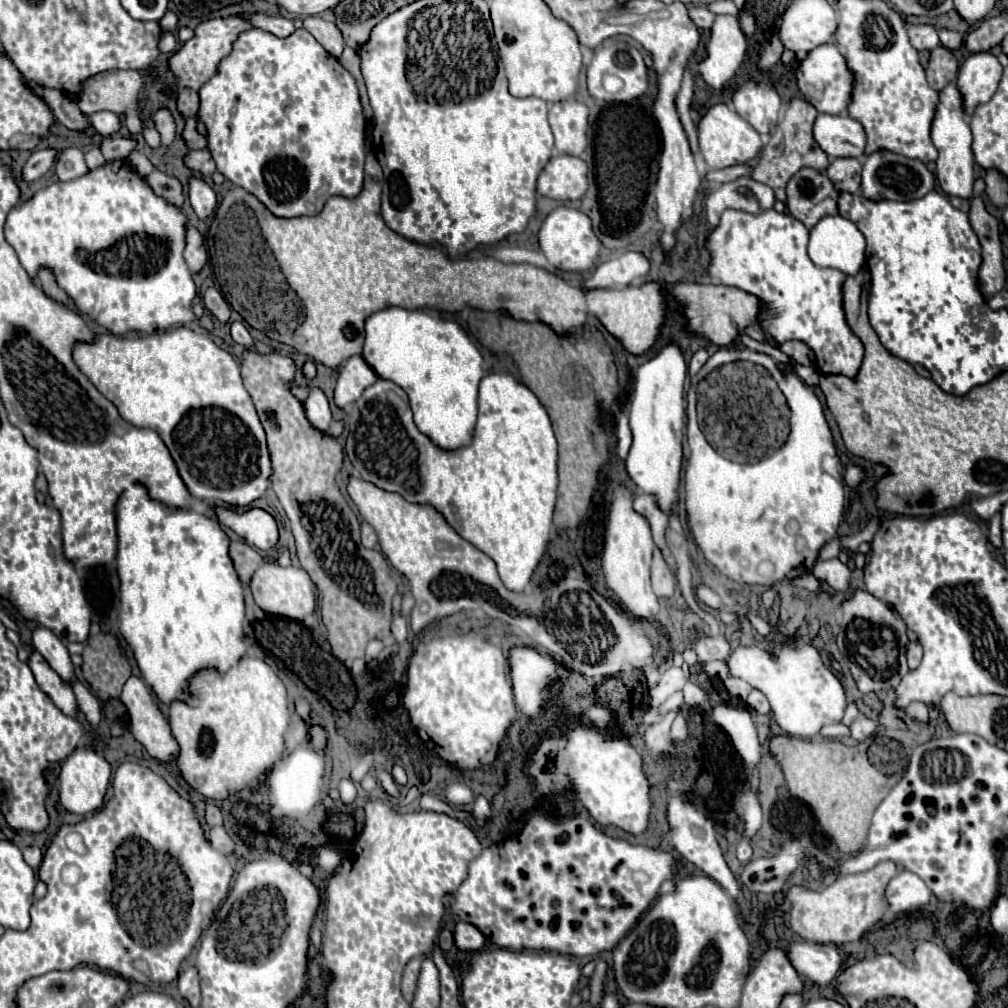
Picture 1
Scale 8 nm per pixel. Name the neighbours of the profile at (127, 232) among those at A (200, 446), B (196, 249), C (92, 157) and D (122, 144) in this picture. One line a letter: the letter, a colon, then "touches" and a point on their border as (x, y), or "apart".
A: touches (148, 334)
B: touches (183, 249)
C: touches (98, 167)
D: touches (115, 160)

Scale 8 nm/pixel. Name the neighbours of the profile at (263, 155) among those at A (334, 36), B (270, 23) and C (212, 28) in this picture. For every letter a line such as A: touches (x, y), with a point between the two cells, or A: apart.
A: touches (320, 43)
B: touches (273, 33)
C: touches (224, 57)

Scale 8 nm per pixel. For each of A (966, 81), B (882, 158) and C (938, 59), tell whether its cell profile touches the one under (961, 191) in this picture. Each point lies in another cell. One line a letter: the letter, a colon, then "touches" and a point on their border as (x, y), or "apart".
A: touches (961, 99)
B: touches (936, 180)
C: touches (947, 85)

